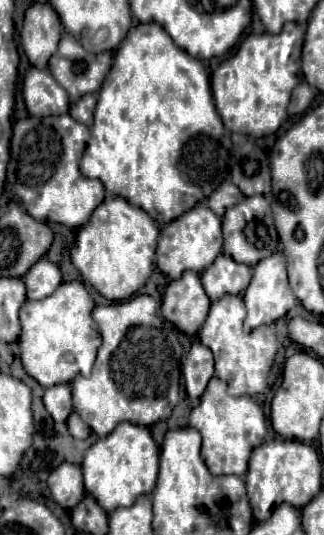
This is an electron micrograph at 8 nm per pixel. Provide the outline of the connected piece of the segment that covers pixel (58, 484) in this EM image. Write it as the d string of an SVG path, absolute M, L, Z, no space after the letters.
M62 462L56 470L48 476L48 488L52 492L52 498L66 510L74 508L82 496L84 496L84 482L82 482L82 470L76 464Z

